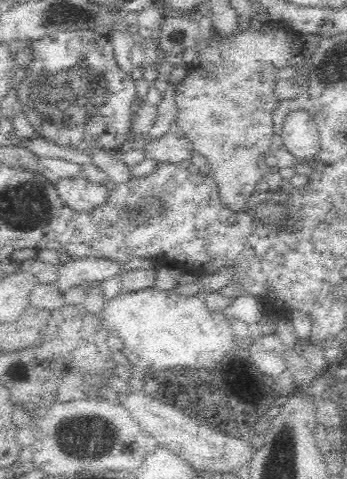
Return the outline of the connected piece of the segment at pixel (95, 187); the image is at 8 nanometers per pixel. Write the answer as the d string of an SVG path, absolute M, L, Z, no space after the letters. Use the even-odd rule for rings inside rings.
M83 175L58 177L52 185L58 199L76 210L86 210L101 204L108 194L106 185L92 182Z

